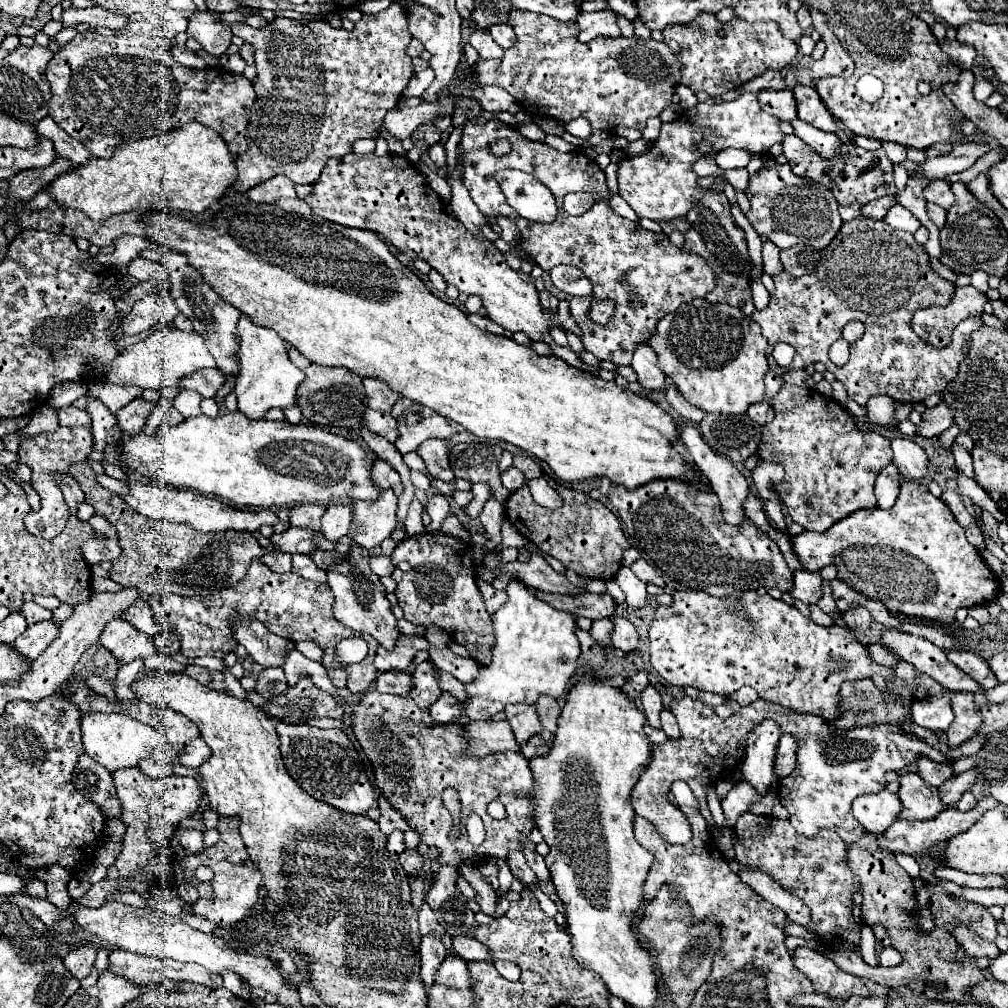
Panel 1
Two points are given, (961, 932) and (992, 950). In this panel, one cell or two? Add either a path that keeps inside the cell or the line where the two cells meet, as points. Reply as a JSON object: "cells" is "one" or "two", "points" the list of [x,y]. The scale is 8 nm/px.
{"cells":"one","points":[[981,951]]}

